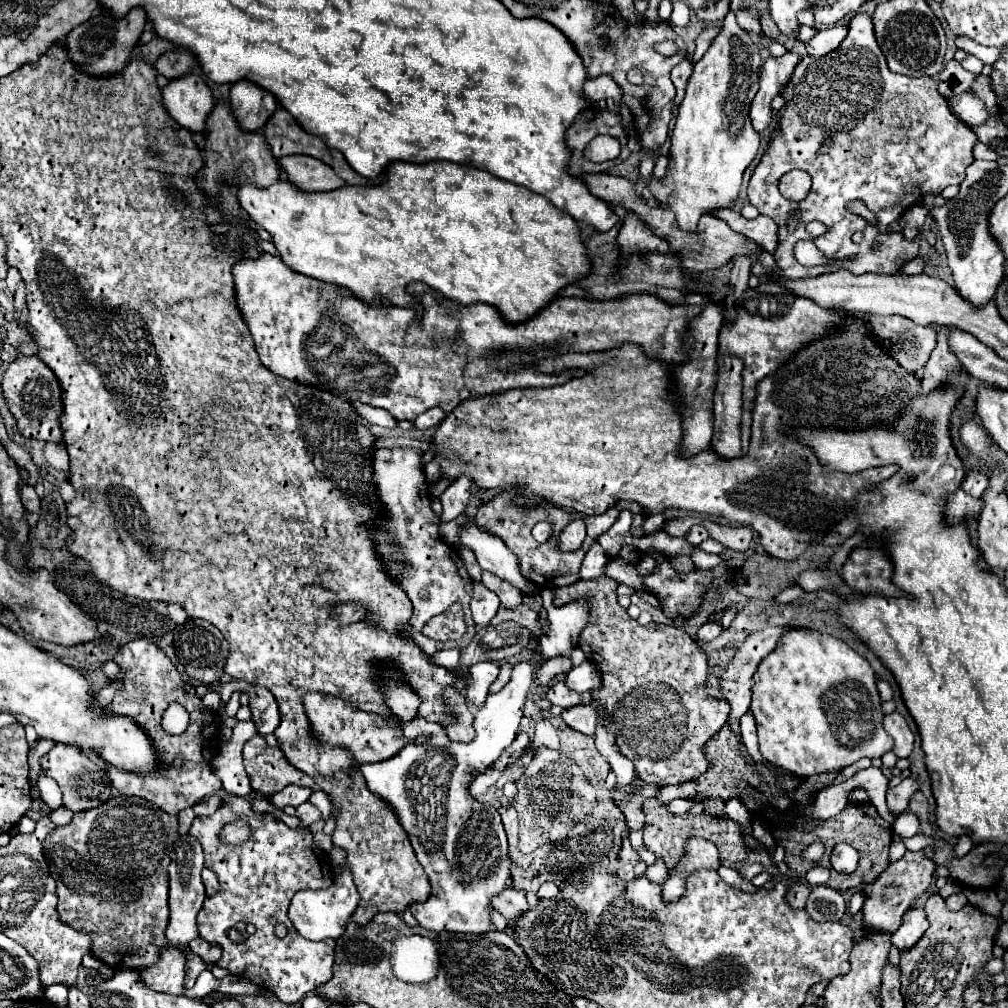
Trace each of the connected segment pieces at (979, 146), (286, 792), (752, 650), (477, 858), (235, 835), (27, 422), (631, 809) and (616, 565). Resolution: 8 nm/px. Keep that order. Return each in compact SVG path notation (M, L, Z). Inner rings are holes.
M976 143L974 145L974 159L992 159L992 161L996 161L1000 155L994 151L994 149L990 149L988 145L984 145L984 143Z
M288 785L288 787L284 787L282 791L274 793L274 795L270 797L270 803L272 803L274 807L278 807L278 809L282 809L282 807L286 807L286 805L298 807L300 803L306 803L306 801L308 801L310 793L312 793L312 789L310 789L310 787Z
M766 627L766 629L760 629L760 631L750 633L748 639L738 647L738 651L736 651L736 655L732 657L732 661L728 663L726 671L722 673L722 677L720 677L720 689L722 689L724 697L726 697L728 703L730 703L731 711L727 723L733 731L740 733L738 721L740 721L740 717L748 711L748 707L750 707L750 695L752 695L750 687L752 687L754 669L756 669L758 663L776 647L780 635L786 633L786 631L788 631L788 627Z
M543 589L540 595L543 606L548 611L548 633L540 637L540 653L528 661L518 663L512 671L510 683L504 685L498 693L486 697L486 703L476 711L476 737L470 743L450 741L438 723L412 719L404 725L404 731L426 735L426 743L410 743L388 761L358 767L366 779L368 789L382 801L390 803L392 811L398 815L398 823L402 823L404 831L408 833L416 859L432 883L430 897L424 903L414 903L410 907L418 925L428 931L486 933L494 929L490 923L488 903L494 893L502 891L506 883L510 883L508 841L500 813L494 807L476 801L468 793L468 787L472 779L492 767L514 741L522 719L526 693L534 681L538 663L544 657L562 655L574 649L580 631L588 623L586 599L568 603L564 607L554 607L552 603L547 605L547 594L543 595Z
M236 821L232 825L226 825L222 829L222 833L220 833L220 839L224 843L234 843L234 845L246 841L246 837L250 837L250 829L248 829L248 825L244 821Z
M18 357L14 359L2 379L4 399L8 409L18 421L18 429L28 439L40 439L40 441L62 441L62 429L60 429L60 415L62 415L62 391L58 385L58 379L54 373L38 359L38 357Z
M636 779L628 789L614 789L614 801L620 811L626 815L626 823L630 829L644 827L642 801L654 797L658 793L658 785L648 785L642 779Z
M612 559L612 561L608 561L608 565L604 569L604 575L616 579L618 583L636 587L638 591L646 591L644 585L642 585L642 577L644 575L642 575L642 567L640 565L630 565L630 563L622 561L622 559Z

